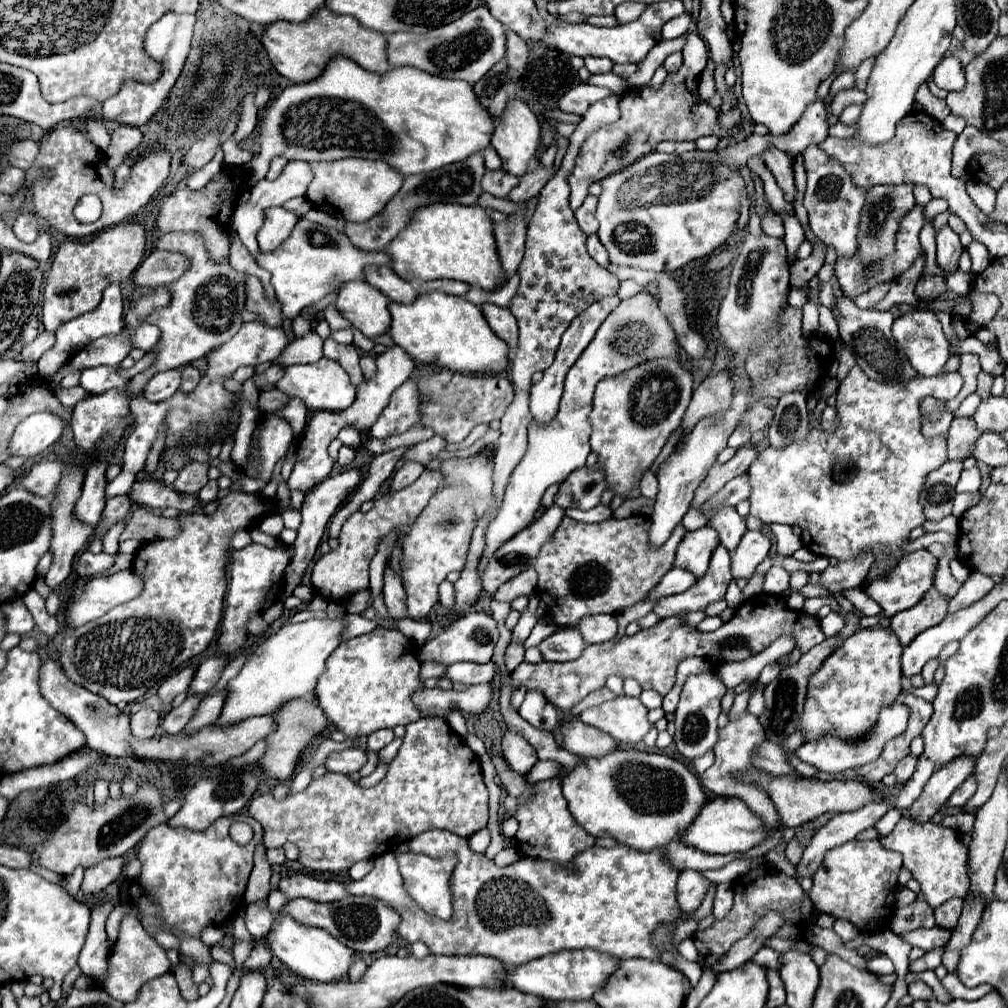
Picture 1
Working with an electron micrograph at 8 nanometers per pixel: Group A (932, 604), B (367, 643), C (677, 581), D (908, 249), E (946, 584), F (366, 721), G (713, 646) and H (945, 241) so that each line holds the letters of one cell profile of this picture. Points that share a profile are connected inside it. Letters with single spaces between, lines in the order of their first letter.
A
B F
C
D
E
G
H

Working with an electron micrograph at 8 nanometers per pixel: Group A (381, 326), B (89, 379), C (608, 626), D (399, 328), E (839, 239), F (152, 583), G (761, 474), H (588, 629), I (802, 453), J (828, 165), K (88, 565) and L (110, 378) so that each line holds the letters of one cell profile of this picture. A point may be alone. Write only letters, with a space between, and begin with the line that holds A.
A
B L
C H
D
E J
F
G I
K

